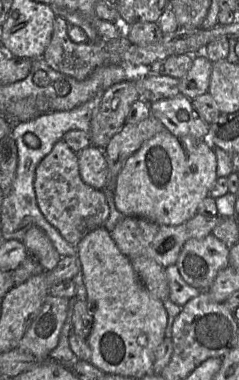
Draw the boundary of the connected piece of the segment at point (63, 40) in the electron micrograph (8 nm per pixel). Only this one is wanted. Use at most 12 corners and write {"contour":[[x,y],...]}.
{"contour":[[56,16],[43,59],[82,81],[99,67],[126,65],[131,46],[115,40],[76,43]]}

